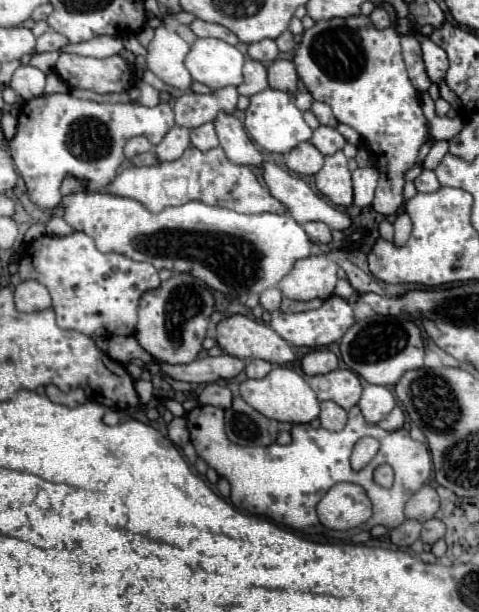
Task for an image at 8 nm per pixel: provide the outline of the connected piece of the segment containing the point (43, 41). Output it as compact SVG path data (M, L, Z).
M49 30L49 32L47 32L47 34L43 34L41 38L37 38L35 52L53 52L53 50L63 48L65 44L69 44L69 40L67 40L63 34Z

